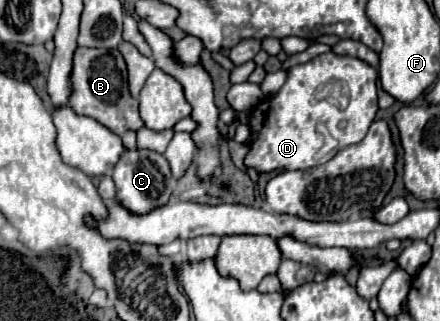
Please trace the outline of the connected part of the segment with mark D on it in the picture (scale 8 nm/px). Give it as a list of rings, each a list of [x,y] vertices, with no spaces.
[[[327,52],[315,56],[305,64],[291,66],[287,70],[287,80],[281,90],[251,110],[249,116],[249,138],[245,140],[247,156],[245,168],[253,168],[257,174],[267,174],[273,170],[307,170],[317,164],[313,154],[323,144],[323,138],[315,132],[315,126],[327,122],[329,112],[325,110],[327,102],[315,100],[315,90],[321,84],[331,80],[341,80],[349,88],[349,104],[341,110],[341,148],[357,144],[365,138],[375,114],[377,106],[377,70],[367,62],[351,56],[339,56],[335,52]]]

